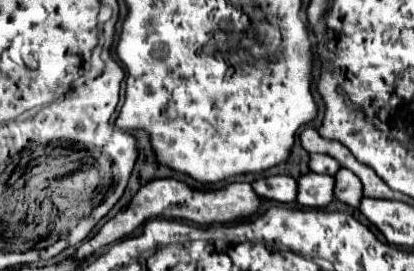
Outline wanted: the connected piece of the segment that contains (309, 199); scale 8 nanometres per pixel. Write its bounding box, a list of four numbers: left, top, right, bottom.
[297,173,335,209]

